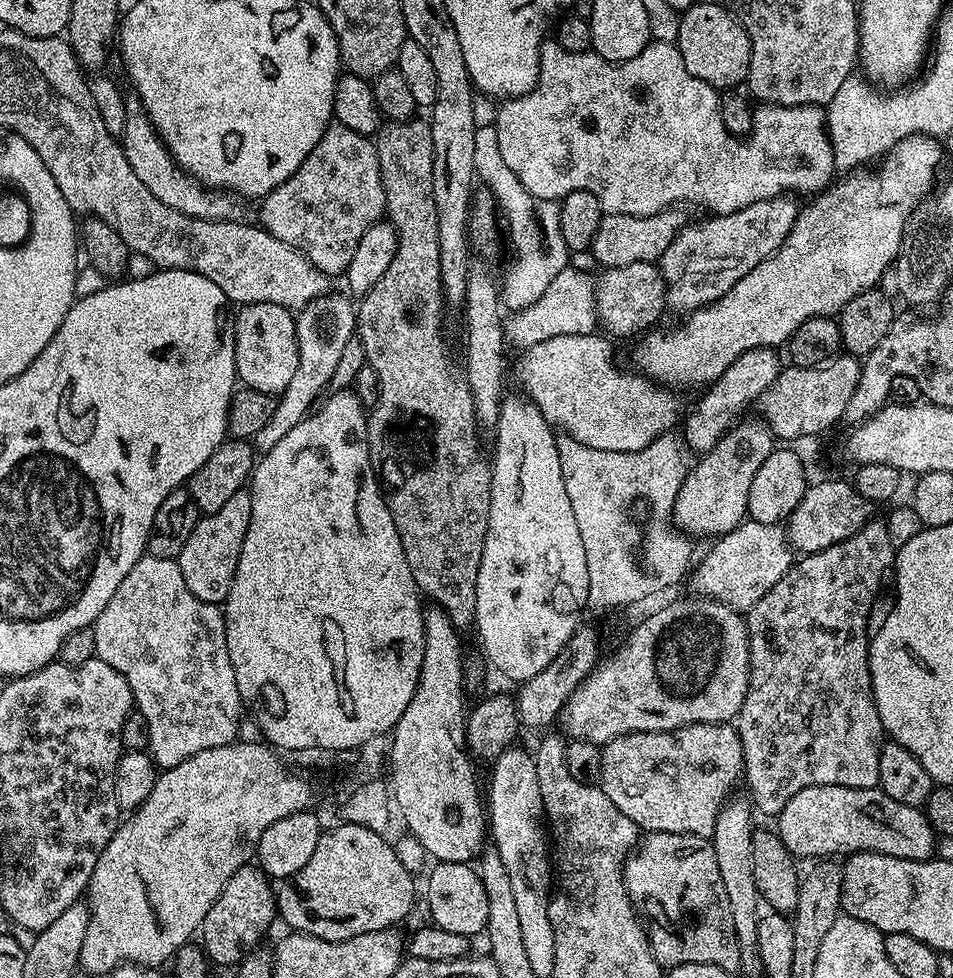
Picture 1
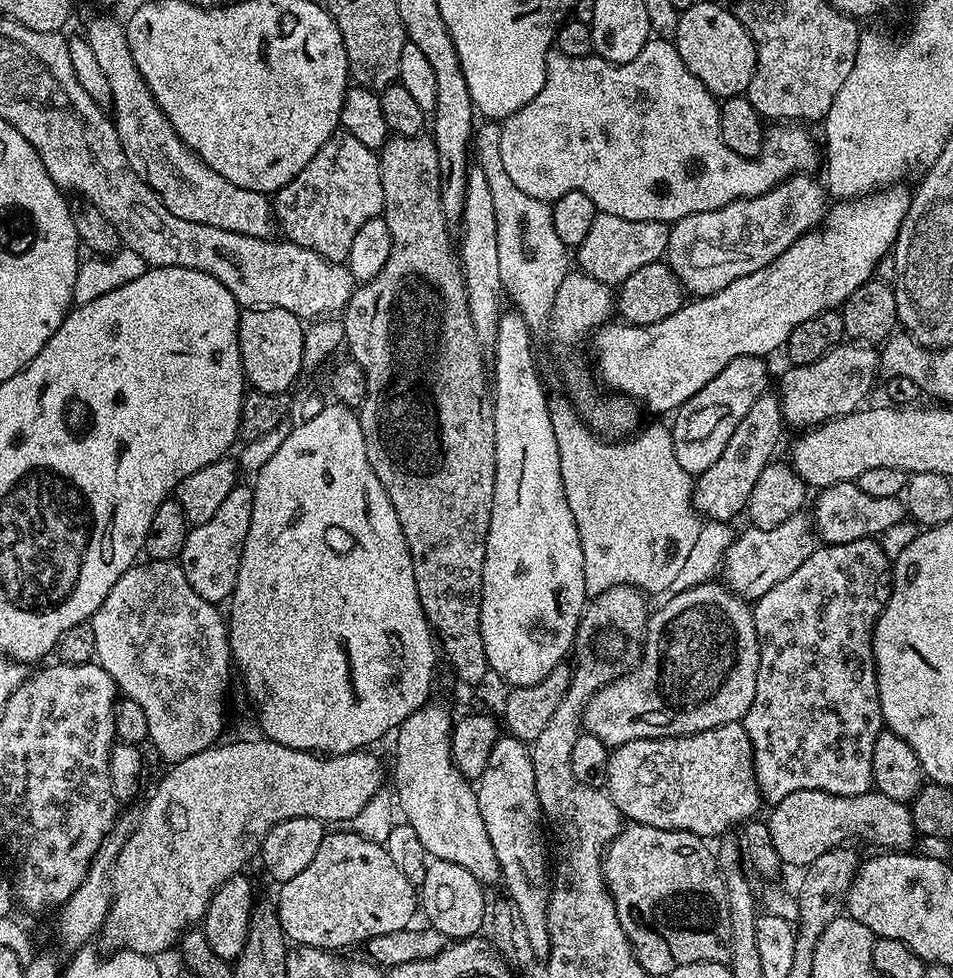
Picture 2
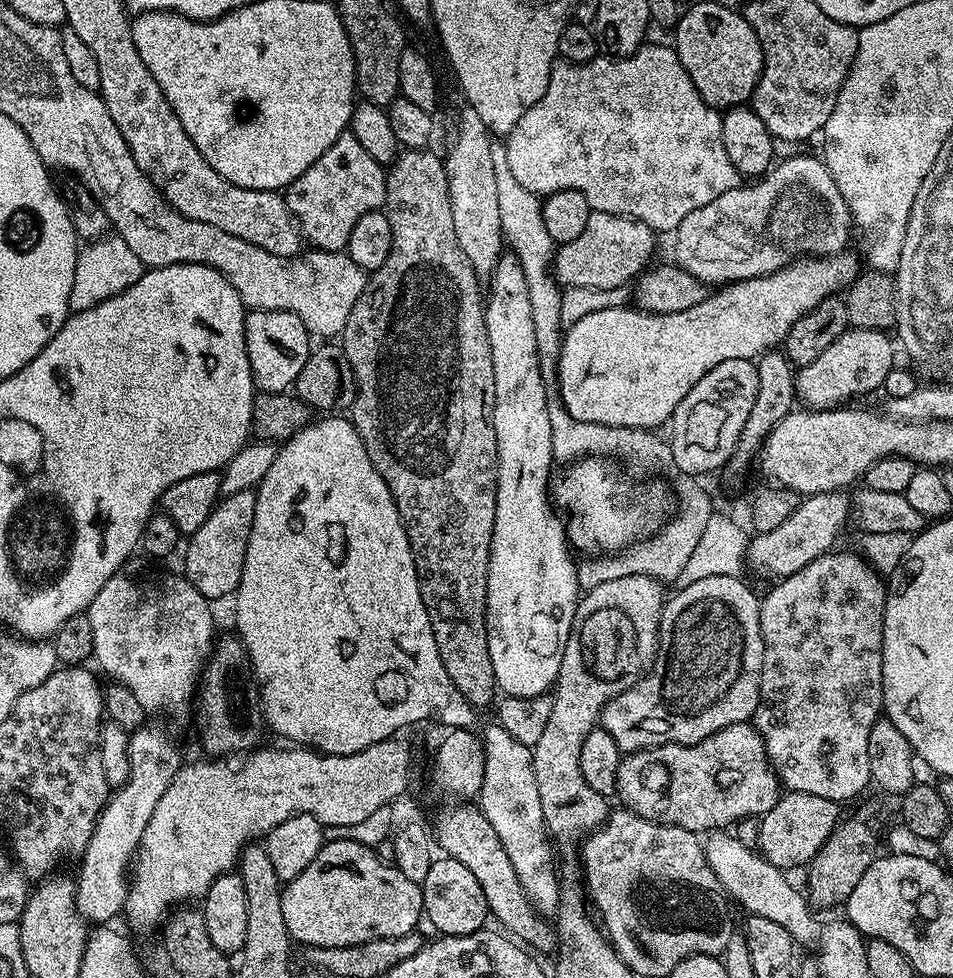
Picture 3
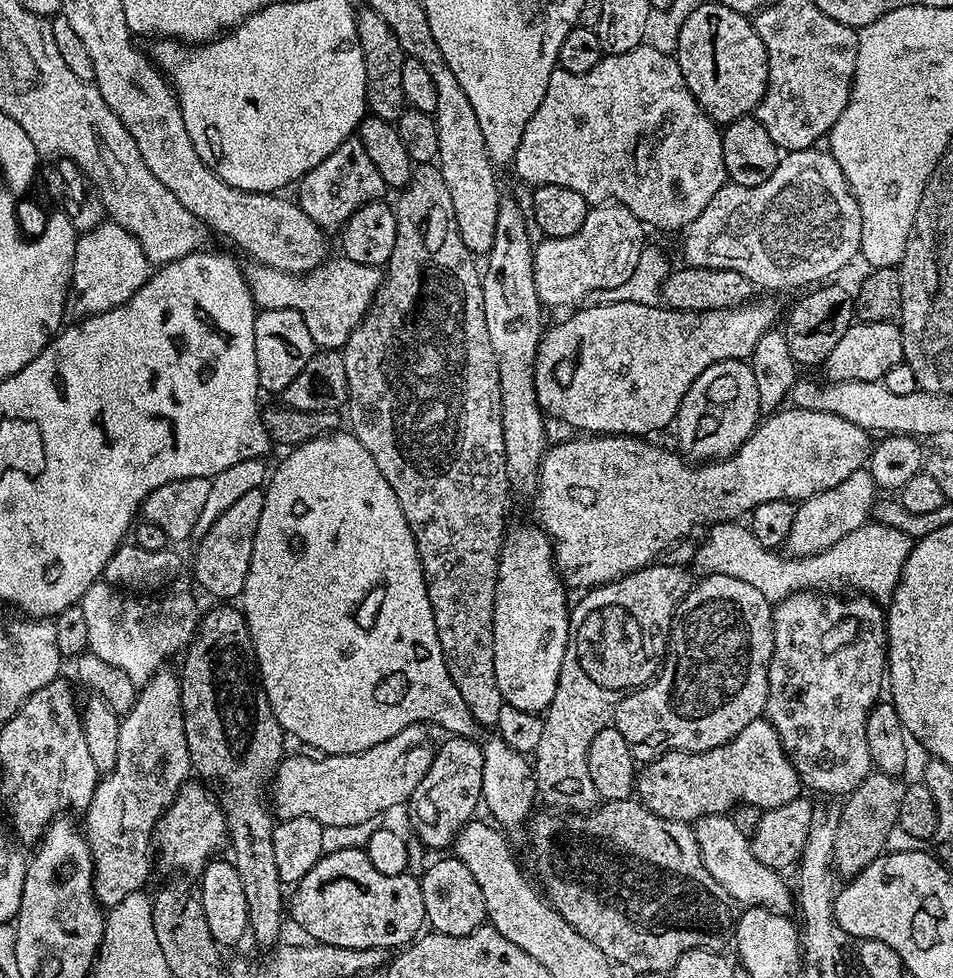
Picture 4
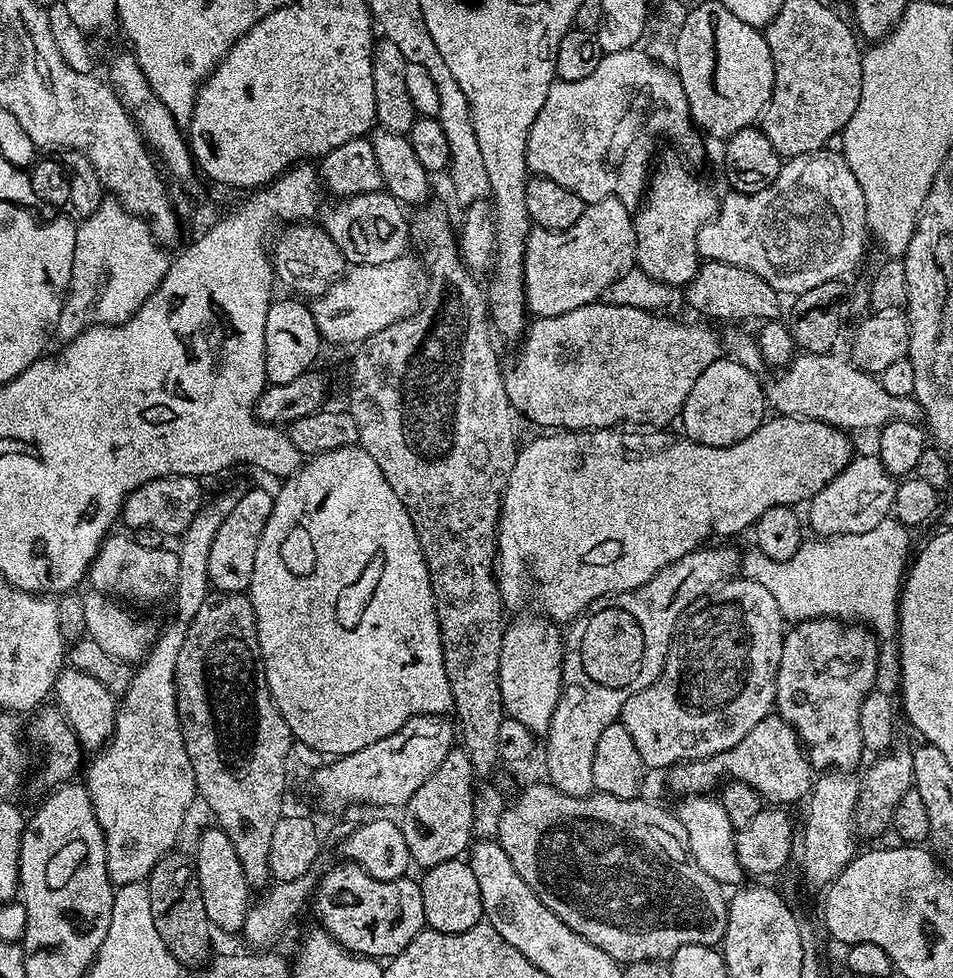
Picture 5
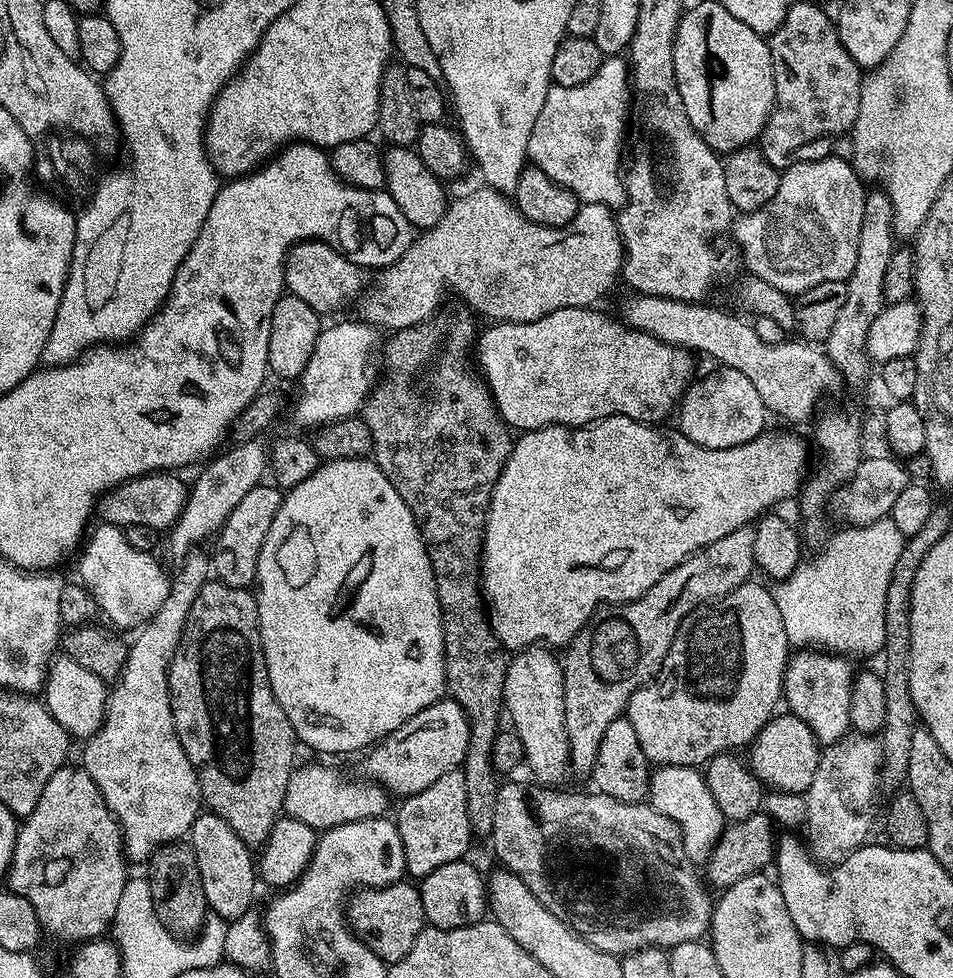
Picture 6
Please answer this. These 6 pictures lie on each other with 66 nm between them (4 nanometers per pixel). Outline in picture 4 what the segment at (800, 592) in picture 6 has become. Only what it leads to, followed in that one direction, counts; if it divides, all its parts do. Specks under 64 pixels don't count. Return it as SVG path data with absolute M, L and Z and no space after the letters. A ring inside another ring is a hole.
M740 522L713 524L707 529L708 537L695 549L695 571L700 574L726 574L747 582L760 591L767 600L779 602L794 592L828 590L833 584L836 590L851 590L856 594L871 596L877 602L887 602L900 581L902 566L910 554L914 541L902 530L869 522L850 530L846 538L838 538L834 546L813 556L787 558L776 550L769 550L754 538L751 527Z

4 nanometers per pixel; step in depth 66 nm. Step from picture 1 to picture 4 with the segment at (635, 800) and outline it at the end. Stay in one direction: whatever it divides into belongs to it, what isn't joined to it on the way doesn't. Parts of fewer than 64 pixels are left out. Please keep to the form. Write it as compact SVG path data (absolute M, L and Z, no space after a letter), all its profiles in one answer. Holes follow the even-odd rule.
M761 718L750 722L730 742L714 746L714 750L663 752L656 760L647 761L636 777L636 792L640 803L654 814L695 822L704 816L731 813L738 804L765 810L786 806L786 802L798 799L802 785L778 738L778 730Z

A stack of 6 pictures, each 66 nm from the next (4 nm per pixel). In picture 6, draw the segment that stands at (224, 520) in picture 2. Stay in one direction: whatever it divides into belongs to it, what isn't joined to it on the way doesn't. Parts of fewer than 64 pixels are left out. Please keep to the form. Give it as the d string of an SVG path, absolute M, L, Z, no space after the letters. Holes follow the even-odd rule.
M261 482L255 484L242 497L242 502L230 510L226 522L215 537L216 549L210 552L210 568L215 579L226 586L251 589L258 574L258 554L262 554L262 542L270 530L270 522L274 522L274 514L284 501L284 492L275 483Z

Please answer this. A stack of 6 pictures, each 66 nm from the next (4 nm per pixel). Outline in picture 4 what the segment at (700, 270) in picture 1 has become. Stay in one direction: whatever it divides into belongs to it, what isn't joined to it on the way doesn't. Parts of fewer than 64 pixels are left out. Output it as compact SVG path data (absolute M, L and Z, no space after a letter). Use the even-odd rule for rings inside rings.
M813 146L781 155L778 170L774 170L774 174L770 174L770 178L766 178L766 182L762 182L762 186L738 186L731 182L724 184L722 190L718 190L718 194L714 194L714 198L710 198L710 202L704 207L702 214L698 214L698 218L694 218L694 222L689 224L683 233L683 236L685 235L684 256L688 259L685 261L694 268L738 270L738 274L742 274L742 278L750 278L750 282L757 289L800 288L799 290L804 290L835 277L832 276L835 272L842 271L852 259L857 259L862 238L862 210L858 210L858 202L842 174L842 166L838 166L838 162L834 162L831 152L827 150L819 152L820 150L819 147Z

